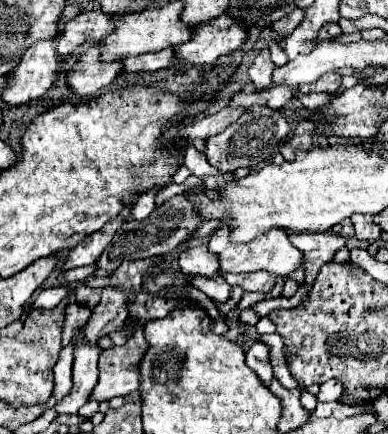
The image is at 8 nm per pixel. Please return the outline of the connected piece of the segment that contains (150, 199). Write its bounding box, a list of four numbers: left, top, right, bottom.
[127,188,161,221]

